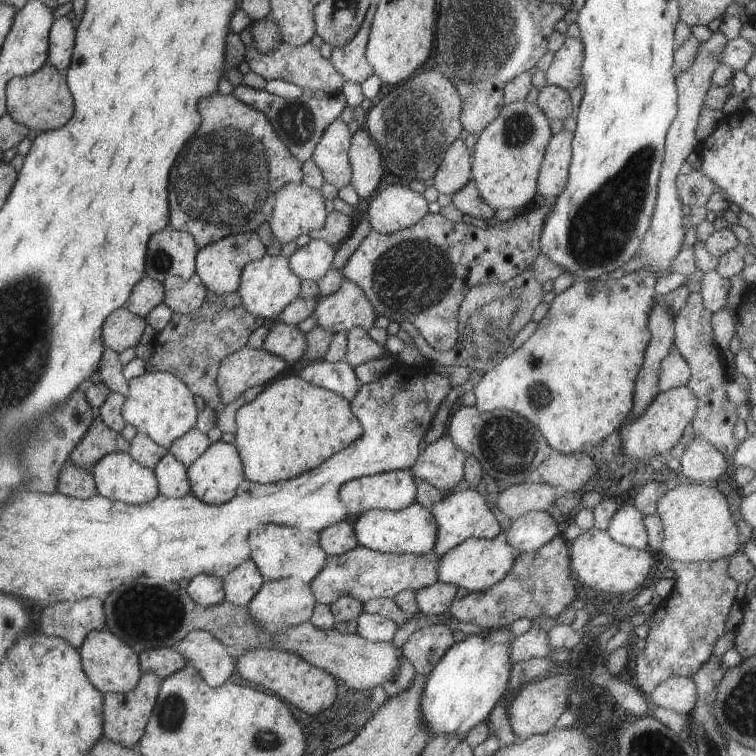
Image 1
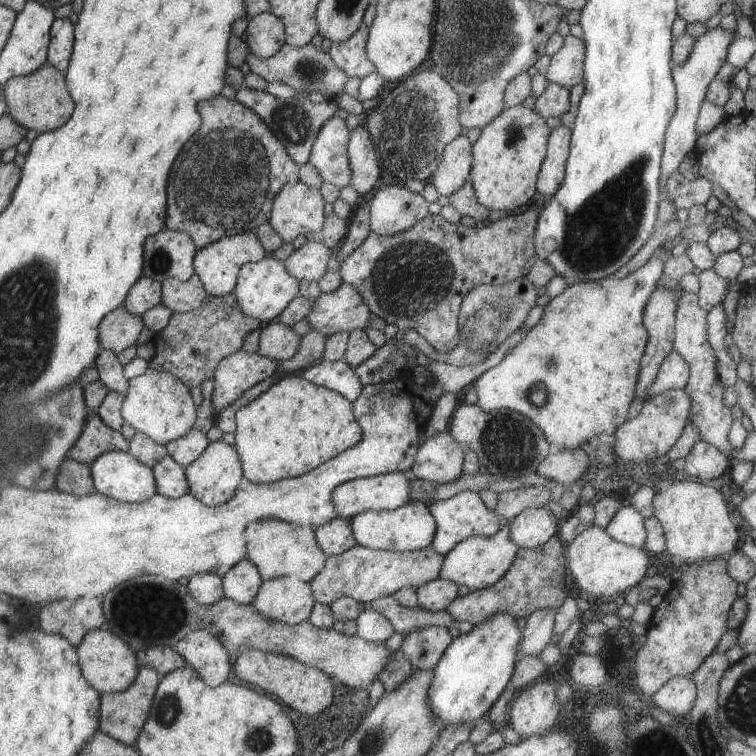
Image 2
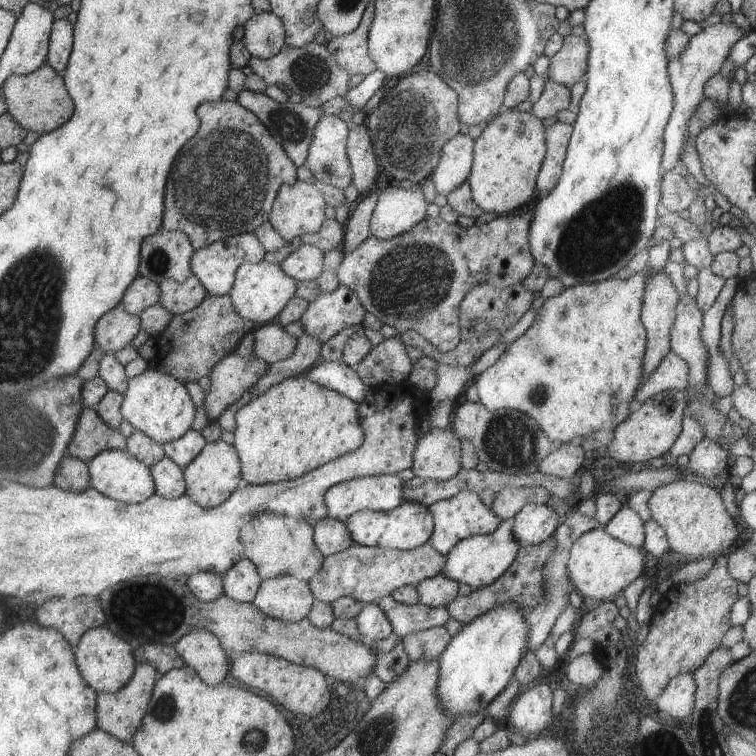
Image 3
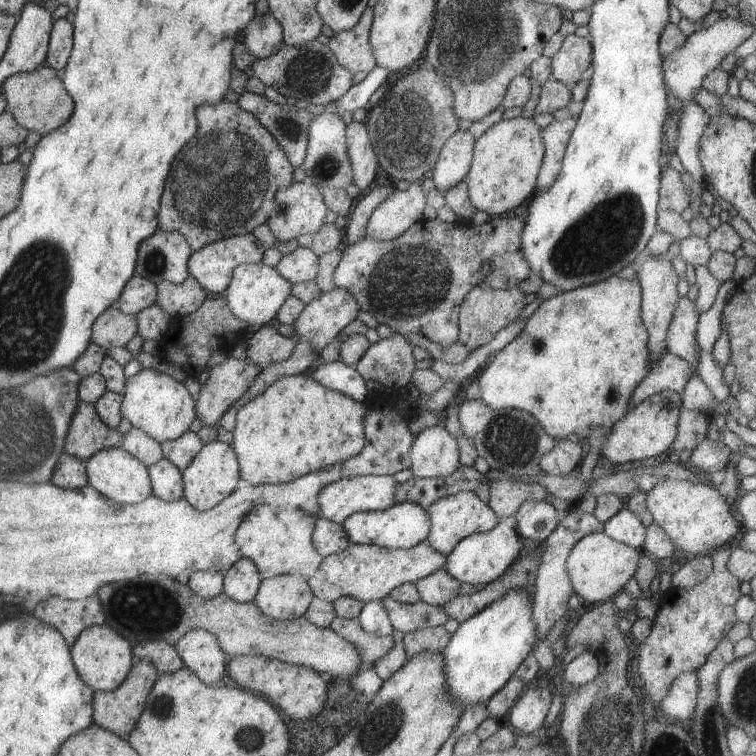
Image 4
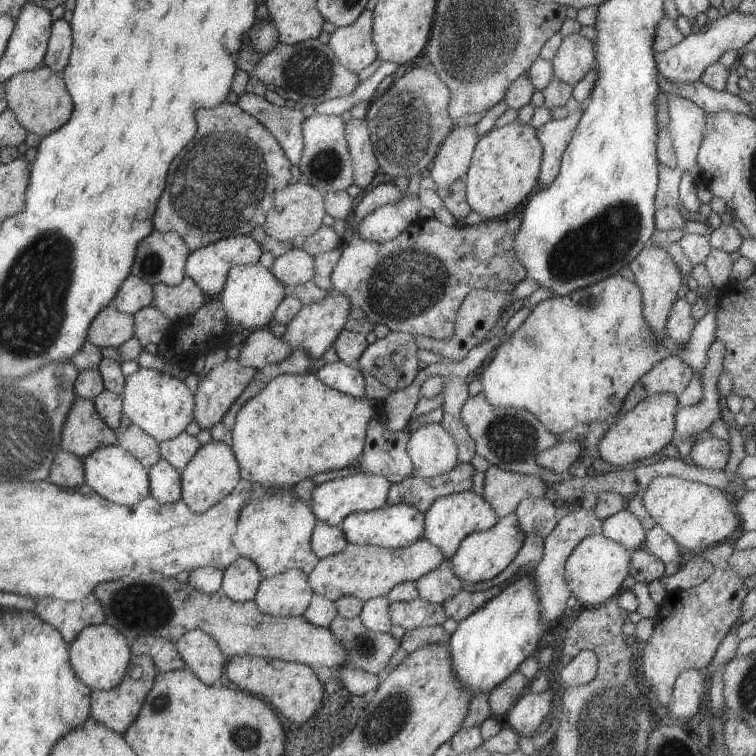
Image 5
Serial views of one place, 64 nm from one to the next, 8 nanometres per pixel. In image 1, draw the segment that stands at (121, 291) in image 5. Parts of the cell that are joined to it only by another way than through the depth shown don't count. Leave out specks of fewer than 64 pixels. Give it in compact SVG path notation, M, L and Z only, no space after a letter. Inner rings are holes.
M143 275L131 289L128 299L123 303L129 312L143 317L154 306L162 302L164 297L163 285L152 278Z

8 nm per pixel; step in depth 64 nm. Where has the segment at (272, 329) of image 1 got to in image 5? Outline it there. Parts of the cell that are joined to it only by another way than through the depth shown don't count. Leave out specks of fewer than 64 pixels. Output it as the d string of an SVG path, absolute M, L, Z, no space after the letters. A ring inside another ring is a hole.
M268 327L251 330L242 342L236 361L244 367L261 370L266 365L282 362L291 354L291 346L273 335Z

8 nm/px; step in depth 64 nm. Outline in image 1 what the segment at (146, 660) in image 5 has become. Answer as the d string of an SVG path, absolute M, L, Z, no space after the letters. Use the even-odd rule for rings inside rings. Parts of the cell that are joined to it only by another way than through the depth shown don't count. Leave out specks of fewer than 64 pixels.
M142 671L137 684L129 692L102 693L102 732L109 740L125 748L136 749L157 698L161 681L154 672Z

